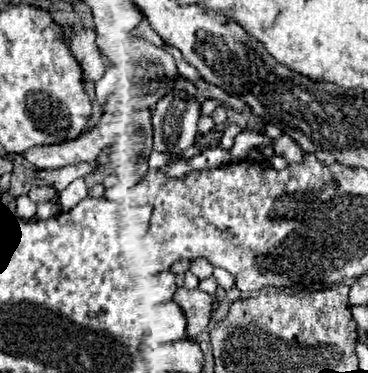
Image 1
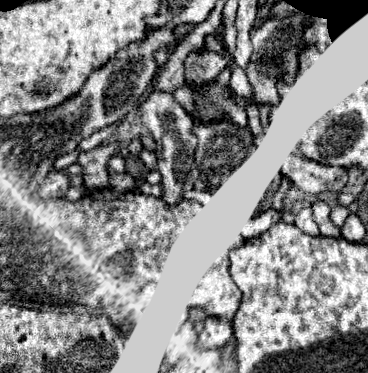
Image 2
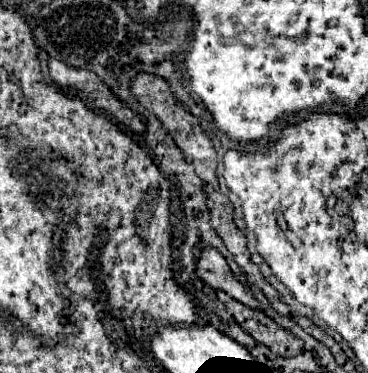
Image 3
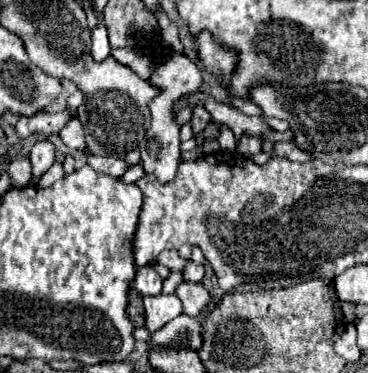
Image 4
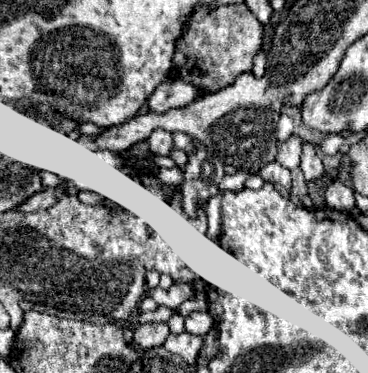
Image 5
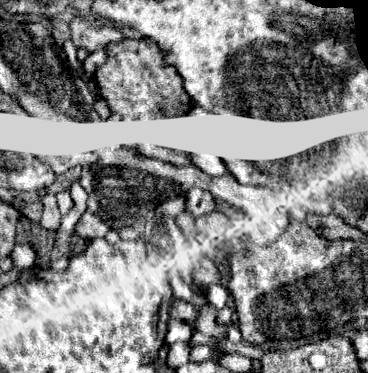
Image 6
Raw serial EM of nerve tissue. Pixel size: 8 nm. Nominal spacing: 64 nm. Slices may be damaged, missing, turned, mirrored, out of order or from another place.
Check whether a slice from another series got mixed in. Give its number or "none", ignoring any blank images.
3

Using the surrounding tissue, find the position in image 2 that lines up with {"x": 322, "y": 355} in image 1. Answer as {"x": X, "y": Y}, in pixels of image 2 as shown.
{"x": 14, "y": 367}

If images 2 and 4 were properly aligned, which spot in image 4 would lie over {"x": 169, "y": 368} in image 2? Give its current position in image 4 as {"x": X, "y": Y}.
{"x": 191, "y": 322}

